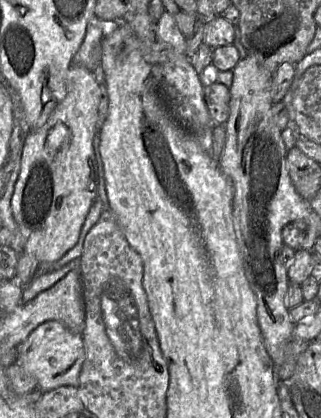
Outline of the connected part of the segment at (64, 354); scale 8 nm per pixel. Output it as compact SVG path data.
M50 320L40 324L19 345L16 363L37 380L44 394L60 386L78 388L84 360L85 349L82 335L71 332L59 321Z

